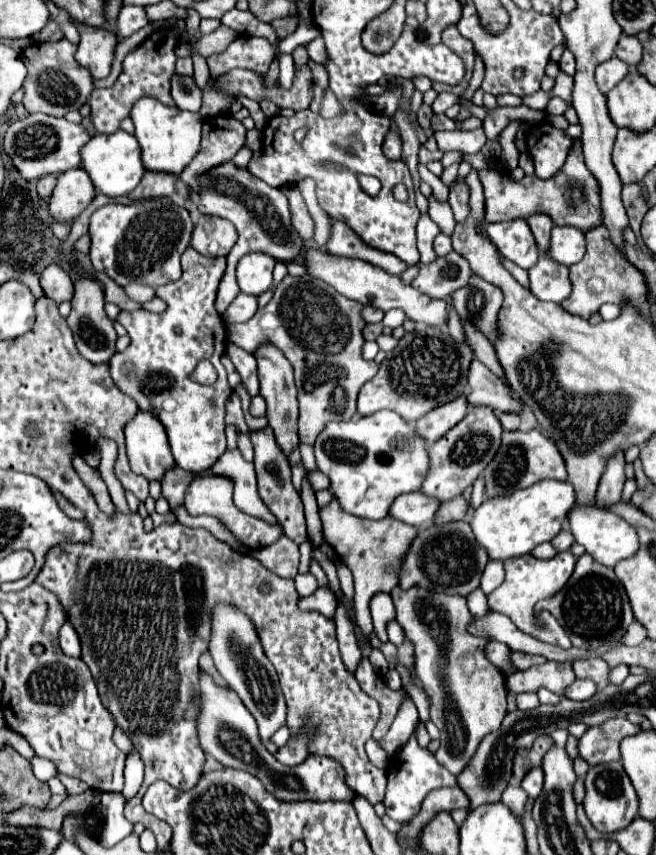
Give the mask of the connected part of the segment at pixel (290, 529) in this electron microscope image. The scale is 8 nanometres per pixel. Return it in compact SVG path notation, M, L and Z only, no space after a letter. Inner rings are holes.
M266 426L264 430L258 432L250 432L252 444L254 444L254 466L256 466L256 474L258 474L258 492L260 498L264 500L264 504L272 510L272 514L278 518L280 526L284 528L284 534L296 542L302 544L306 540L306 520L304 520L304 508L302 508L302 500L298 496L298 492L292 486L290 480L290 464L284 458L282 450L278 448L272 428Z

